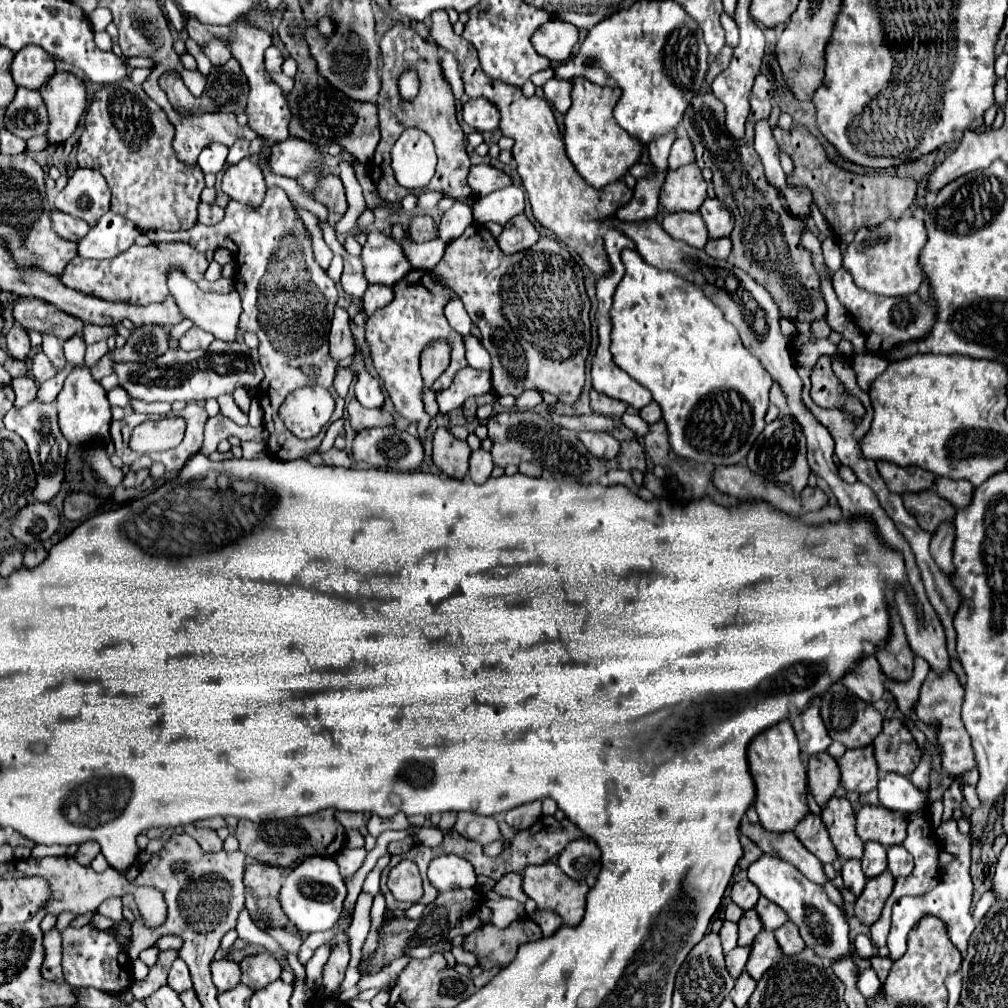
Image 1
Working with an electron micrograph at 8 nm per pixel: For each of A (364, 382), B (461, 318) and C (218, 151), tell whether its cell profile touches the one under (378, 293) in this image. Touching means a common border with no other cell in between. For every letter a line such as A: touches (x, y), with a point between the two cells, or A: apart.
A: apart
B: apart
C: apart

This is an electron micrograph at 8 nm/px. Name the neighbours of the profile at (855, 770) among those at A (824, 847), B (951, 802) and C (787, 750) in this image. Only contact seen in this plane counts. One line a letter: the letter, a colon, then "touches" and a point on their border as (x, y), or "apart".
A: apart
B: apart
C: apart

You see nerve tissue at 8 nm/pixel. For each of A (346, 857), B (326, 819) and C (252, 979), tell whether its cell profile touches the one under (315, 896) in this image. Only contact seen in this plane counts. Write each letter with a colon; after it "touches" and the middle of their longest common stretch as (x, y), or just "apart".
A: touches (339, 869)
B: touches (310, 857)
C: apart

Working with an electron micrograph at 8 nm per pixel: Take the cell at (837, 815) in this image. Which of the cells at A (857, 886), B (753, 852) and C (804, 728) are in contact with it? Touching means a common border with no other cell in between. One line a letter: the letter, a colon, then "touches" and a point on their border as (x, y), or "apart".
A: touches (851, 858)
B: apart
C: apart

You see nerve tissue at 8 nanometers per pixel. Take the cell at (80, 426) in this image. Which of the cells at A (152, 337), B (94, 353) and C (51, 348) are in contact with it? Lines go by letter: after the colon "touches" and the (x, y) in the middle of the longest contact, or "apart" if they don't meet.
A: touches (93, 376)
B: touches (84, 359)
C: touches (64, 353)

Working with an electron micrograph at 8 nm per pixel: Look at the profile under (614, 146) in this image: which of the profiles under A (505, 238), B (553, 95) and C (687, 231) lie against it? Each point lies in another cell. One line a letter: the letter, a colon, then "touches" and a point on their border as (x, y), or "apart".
A: apart
B: touches (570, 98)
C: apart

